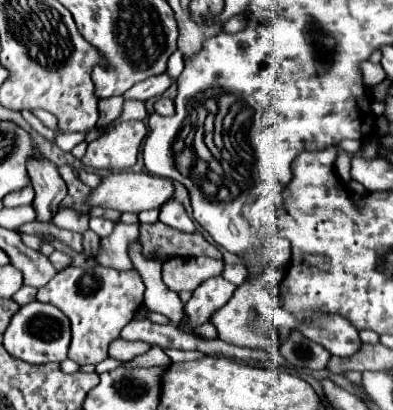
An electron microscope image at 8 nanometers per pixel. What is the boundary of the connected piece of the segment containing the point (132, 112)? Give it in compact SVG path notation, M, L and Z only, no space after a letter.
M125 99L125 105L123 105L123 113L117 121L109 123L107 127L113 127L113 125L119 125L127 119L145 119L147 117L147 107L145 107L145 101L135 101L135 99Z

